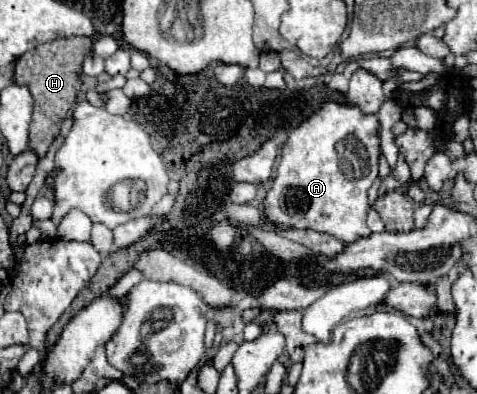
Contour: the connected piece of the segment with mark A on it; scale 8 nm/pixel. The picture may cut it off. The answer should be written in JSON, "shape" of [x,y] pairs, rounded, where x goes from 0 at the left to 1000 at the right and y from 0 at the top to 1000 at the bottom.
{"shape":[[[683,259],[642,310],[616,325],[591,371],[591,401],[566,487],[549,513],[553,558],[587,579],[650,579],[692,594],[717,614],[742,614],[767,579],[767,543],[776,533],[771,477],[792,447],[792,299],[755,284],[746,269]]]}

